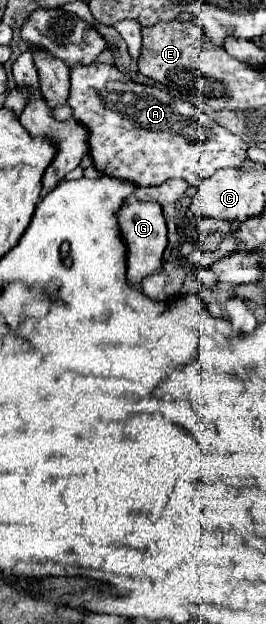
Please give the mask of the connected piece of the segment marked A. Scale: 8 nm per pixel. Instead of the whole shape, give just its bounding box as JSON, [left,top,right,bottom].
[68,61,248,187]

